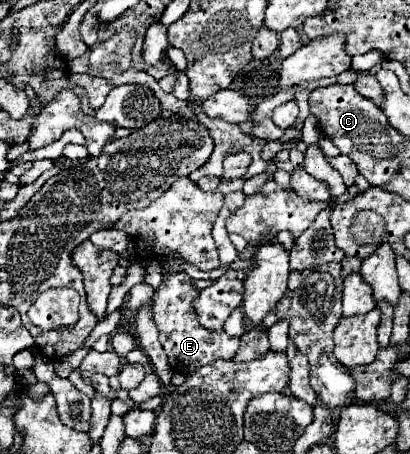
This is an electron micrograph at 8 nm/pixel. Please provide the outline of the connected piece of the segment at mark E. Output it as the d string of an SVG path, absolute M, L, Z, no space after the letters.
M177 273L165 279L157 287L155 303L153 303L153 319L159 329L159 341L169 357L169 365L175 373L189 375L203 365L209 365L217 359L231 359L239 349L239 339L229 337L225 331L209 331L199 325L197 315L193 311L193 299L199 291L193 289L187 273Z

